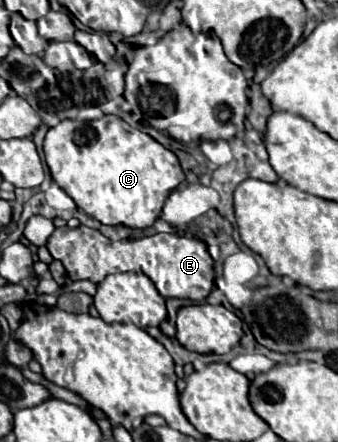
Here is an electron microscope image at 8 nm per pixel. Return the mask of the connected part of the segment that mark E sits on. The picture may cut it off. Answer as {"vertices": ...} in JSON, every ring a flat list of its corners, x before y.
{"vertices":[[79,225,75,229,55,229,47,241,47,249,53,259,59,259,63,263,71,281,87,279,93,283,101,283,111,273,141,271,155,283,157,291,163,297,179,297,191,301,205,301,215,285,213,259,207,251,207,245,195,237,189,239,175,233,155,233,141,239,109,241,97,229]]}

